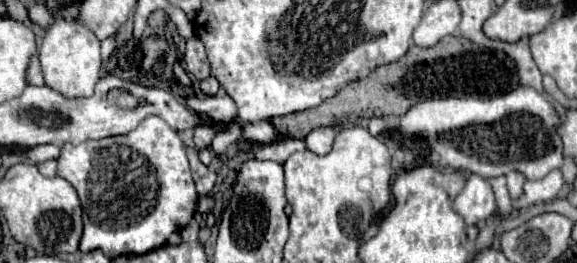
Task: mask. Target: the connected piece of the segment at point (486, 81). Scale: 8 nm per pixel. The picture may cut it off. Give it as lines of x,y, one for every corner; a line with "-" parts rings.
444,37
434,47
418,47
412,45
408,53
394,63
380,65
364,79
356,79
348,83
334,97
322,101
318,107
272,117
270,123
282,133
286,139
304,139
308,131
324,125
344,125
354,123
358,117
400,117
418,101
428,97
448,97
448,95
478,95
478,97
496,97
510,93
518,87
518,75
514,63
504,53
488,51
484,47
476,47
476,43
468,43
468,39
460,37

